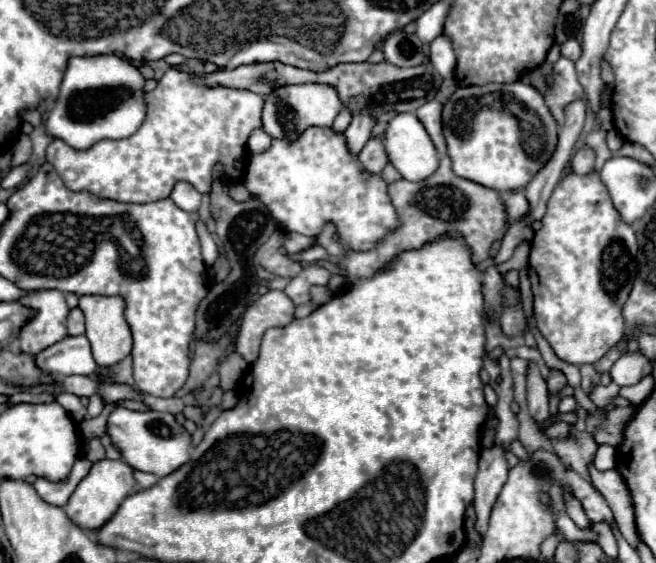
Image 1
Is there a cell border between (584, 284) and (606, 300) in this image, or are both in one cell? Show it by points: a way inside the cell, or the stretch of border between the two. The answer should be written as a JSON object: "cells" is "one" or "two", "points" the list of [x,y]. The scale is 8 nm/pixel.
{"cells":"one","points":[[591,298]]}

